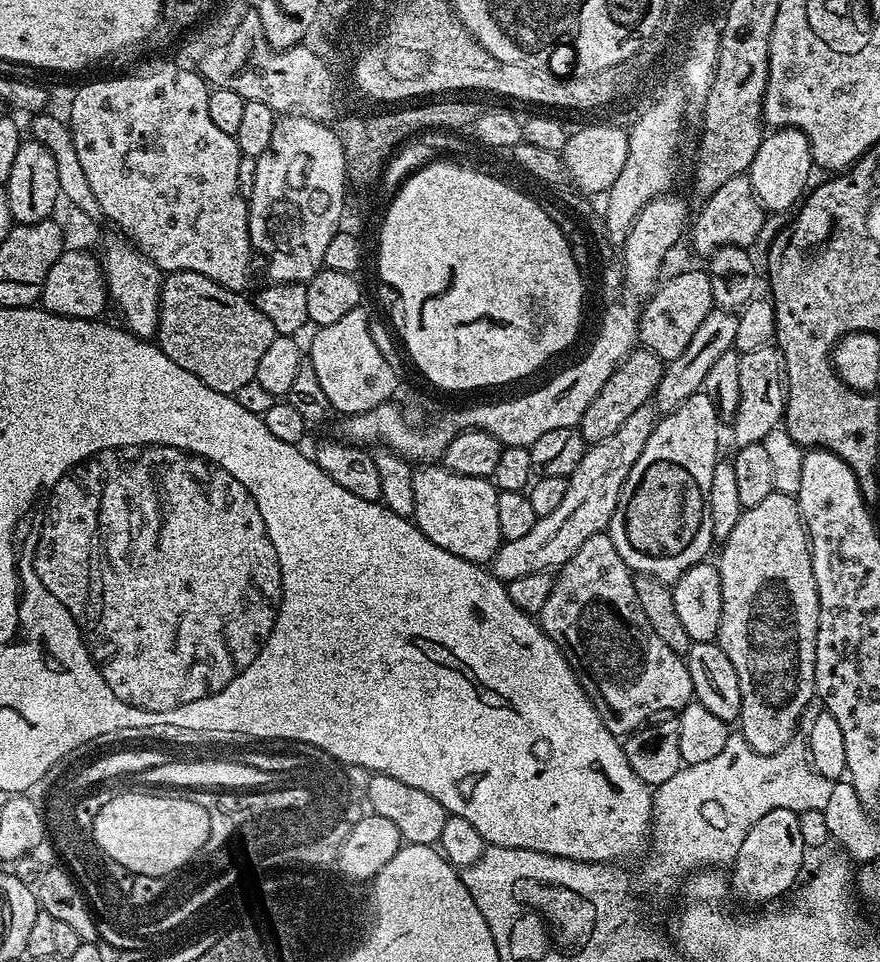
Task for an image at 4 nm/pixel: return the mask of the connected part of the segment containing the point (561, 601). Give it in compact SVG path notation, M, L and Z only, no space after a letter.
M607 531L595 533L555 573L546 606L542 606L538 614L540 629L559 646L580 677L580 685L598 710L606 730L613 732L617 738L627 736L661 714L679 713L681 708L694 700L685 657L670 650L670 646L666 646L666 642L654 634L650 622L646 622L638 594L634 594L633 575L632 569L622 562L618 550L614 550L614 542Z

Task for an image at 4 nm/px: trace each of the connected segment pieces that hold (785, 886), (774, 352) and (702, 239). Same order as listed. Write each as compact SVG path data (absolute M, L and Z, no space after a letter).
M789 808L770 810L770 814L764 815L750 829L750 834L746 834L736 859L730 865L731 891L735 895L737 892L746 903L764 906L769 902L779 901L781 897L797 887L801 879L800 871L804 868L804 855L806 855L802 830L798 827L799 817L800 813Z
M769 346L762 350L743 353L738 366L738 386L740 401L736 407L736 415L730 421L735 443L742 445L767 441L769 439L767 436L778 428L784 415L786 381L780 349Z
M744 174L730 178L730 182L718 186L718 190L714 190L714 194L710 194L710 198L699 207L700 213L697 216L695 213L690 224L690 236L692 232L692 248L701 258L711 256L722 246L751 249L752 243L759 238L760 231L764 228L765 210Z

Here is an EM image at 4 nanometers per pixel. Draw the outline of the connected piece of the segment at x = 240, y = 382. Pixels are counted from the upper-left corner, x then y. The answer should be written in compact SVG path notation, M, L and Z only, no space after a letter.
M169 272L160 285L160 321L156 327L155 343L170 358L178 362L182 370L190 370L194 378L201 380L210 390L234 394L256 378L258 362L277 336L270 318L257 310L251 299L239 292L231 292L218 282L193 272Z

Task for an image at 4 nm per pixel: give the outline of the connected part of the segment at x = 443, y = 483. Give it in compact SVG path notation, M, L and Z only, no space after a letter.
M420 466L412 473L414 478L414 514L411 519L416 527L434 542L434 546L442 546L442 550L450 550L458 558L469 560L472 564L487 565L501 546L498 530L498 489L491 479L466 478L462 474L454 474L443 466Z

